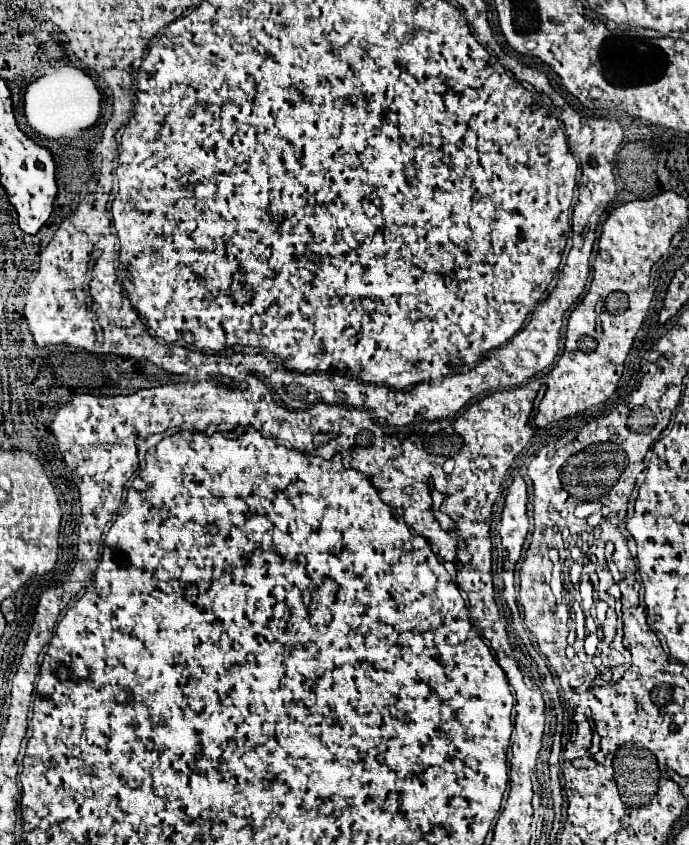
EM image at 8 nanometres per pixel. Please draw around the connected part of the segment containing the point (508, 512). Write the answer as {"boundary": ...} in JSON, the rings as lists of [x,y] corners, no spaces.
{"boundary":[[[516,477],[508,487],[506,503],[502,509],[500,521],[500,537],[504,547],[504,563],[514,567],[522,555],[522,545],[528,535],[528,515],[526,515],[528,491],[522,477]]]}

